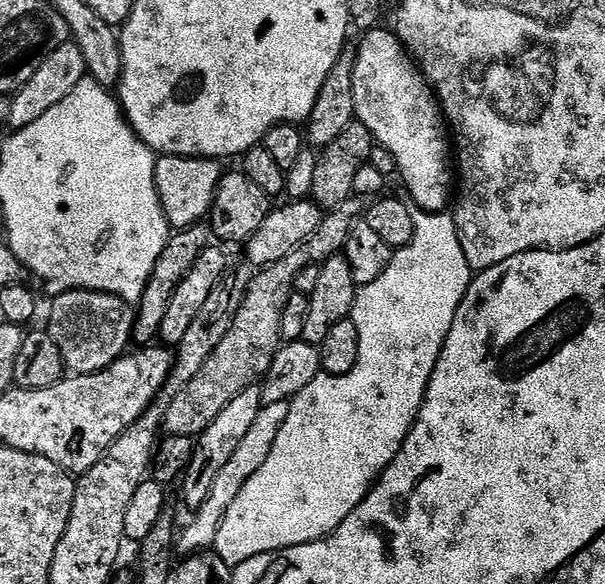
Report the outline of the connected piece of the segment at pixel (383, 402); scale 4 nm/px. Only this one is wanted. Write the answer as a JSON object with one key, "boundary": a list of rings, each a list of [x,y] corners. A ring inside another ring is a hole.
{"boundary":[[[413,209],[412,215],[416,225],[414,240],[410,240],[408,246],[401,246],[393,253],[386,272],[382,272],[382,276],[378,276],[378,280],[374,280],[374,284],[366,284],[356,291],[356,303],[351,316],[352,322],[360,333],[360,355],[356,366],[348,375],[334,376],[322,372],[314,380],[314,384],[310,384],[308,387],[302,388],[302,392],[298,392],[298,396],[288,403],[286,424],[282,424],[282,432],[278,432],[278,440],[274,440],[274,448],[270,452],[270,456],[266,456],[266,464],[262,464],[262,468],[258,468],[258,472],[254,472],[254,476],[250,476],[250,480],[246,480],[242,492],[238,492],[238,500],[234,500],[234,504],[230,504],[230,512],[226,512],[226,516],[222,520],[222,528],[218,530],[214,547],[214,553],[222,556],[222,560],[226,560],[228,566],[240,568],[245,562],[263,559],[275,550],[285,550],[298,544],[310,544],[328,534],[333,534],[338,528],[338,524],[342,524],[342,520],[346,520],[346,516],[350,516],[350,512],[354,512],[354,508],[358,508],[358,504],[362,504],[368,491],[376,485],[376,479],[392,463],[394,456],[398,456],[406,436],[412,431],[412,425],[419,418],[420,409],[430,384],[430,376],[434,372],[446,336],[454,324],[454,316],[466,296],[469,284],[472,283],[474,271],[462,252],[456,219],[451,213],[428,214],[424,210]]]}

